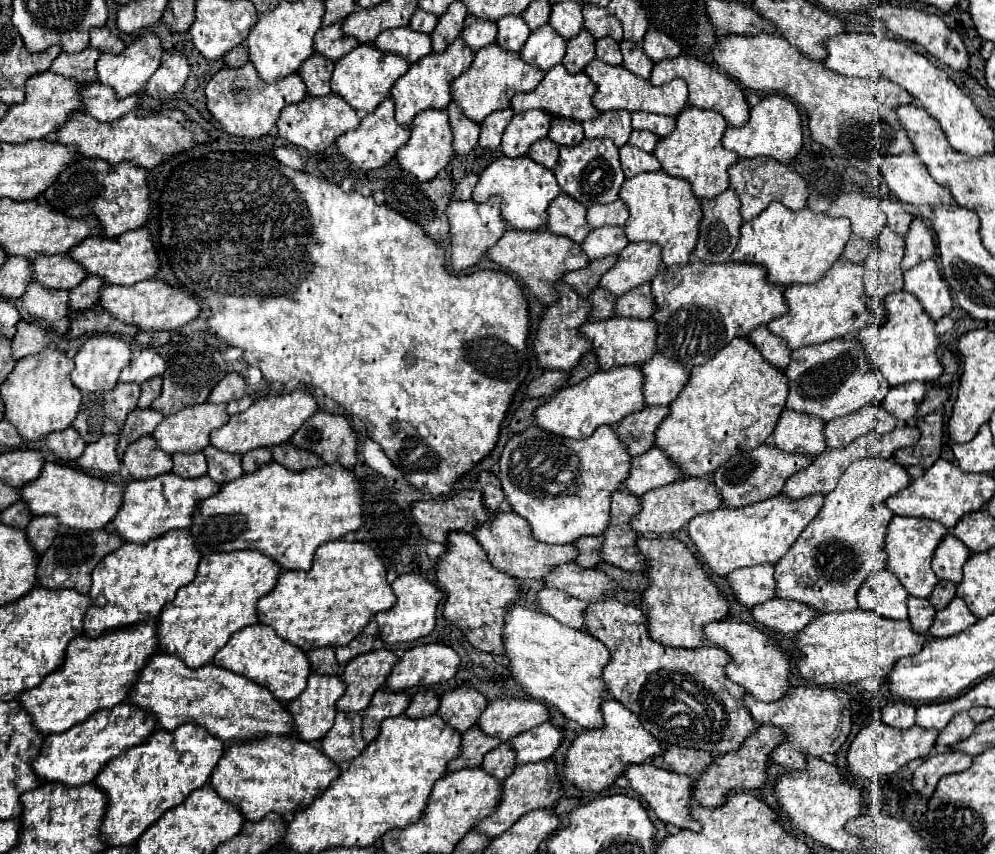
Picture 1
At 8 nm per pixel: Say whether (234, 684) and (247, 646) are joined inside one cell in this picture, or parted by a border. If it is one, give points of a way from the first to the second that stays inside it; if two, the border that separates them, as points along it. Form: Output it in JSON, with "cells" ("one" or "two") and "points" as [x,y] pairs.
{"cells":"two","points":[[213,662],[219,667],[223,667],[223,669],[243,675],[243,677],[266,687],[281,703],[287,705]]}

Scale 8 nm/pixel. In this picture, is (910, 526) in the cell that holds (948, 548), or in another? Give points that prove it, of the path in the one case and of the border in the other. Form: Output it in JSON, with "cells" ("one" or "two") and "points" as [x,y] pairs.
{"cells":"two","points":[[940,580],[931,567],[933,553],[939,546],[939,543],[951,533]]}

